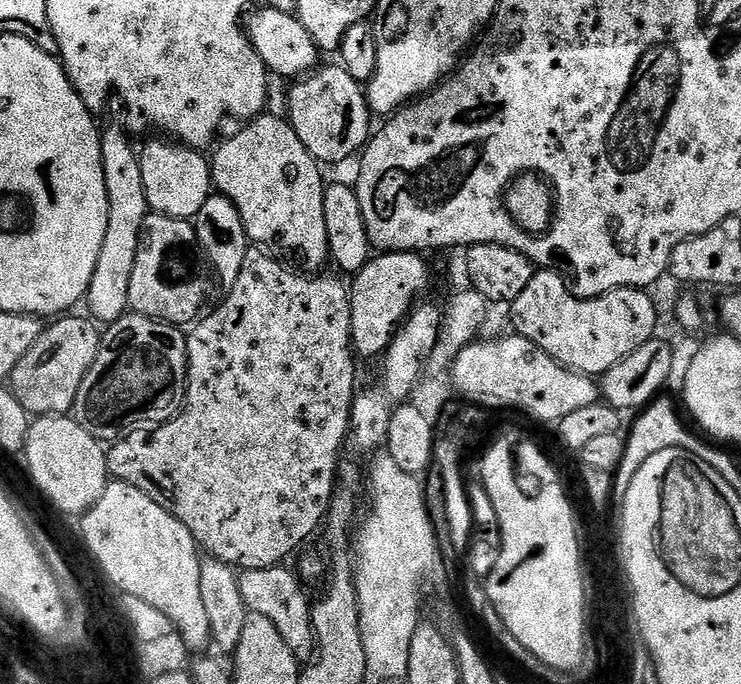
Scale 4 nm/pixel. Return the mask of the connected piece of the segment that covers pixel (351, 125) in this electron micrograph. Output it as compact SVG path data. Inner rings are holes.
M342 66L335 67L317 67L311 74L297 79L288 90L287 121L291 124L294 134L298 134L302 146L306 146L306 150L310 150L313 158L324 166L340 164L343 160L350 159L352 155L355 157L367 145L370 139L368 127L371 126L372 120L374 121L373 113L368 107L365 89L354 78L350 78L350 74L346 74Z

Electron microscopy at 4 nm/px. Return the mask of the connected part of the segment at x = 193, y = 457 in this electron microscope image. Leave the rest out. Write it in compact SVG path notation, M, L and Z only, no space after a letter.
M256 246L249 247L248 253L246 254L246 262L242 262L242 274L238 274L236 281L227 289L228 297L226 297L212 313L209 311L203 318L197 319L195 323L191 325L190 331L187 333L188 389L184 395L184 404L180 407L180 413L172 420L168 420L165 424L153 427L151 430L147 427L142 427L131 432L125 432L106 452L108 458L108 474L112 480L121 480L130 486L138 486L138 490L142 490L142 494L146 494L146 498L154 498L154 502L158 502L158 506L162 506L162 510L174 514L174 518L178 518L178 522L182 522L182 526L186 526L186 530L190 530L190 534L196 539L197 545L199 545L211 559L221 560L222 562L231 564L232 567L237 570L266 570L267 568L283 565L285 561L287 561L284 559L286 559L291 552L298 551L319 528L321 531L322 525L325 523L328 515L328 510L332 507L332 497L335 496L338 491L338 469L342 464L340 451L343 450L344 444L346 448L346 441L350 436L350 429L352 427L352 401L355 400L358 391L358 385L356 385L356 362L358 363L358 360L354 355L351 338L351 298L349 296L349 289L346 287L345 282L343 284L343 282L339 280L339 278L341 279L339 275L336 275L337 277L324 276L325 274L303 275L304 276L299 276L298 273L291 272L288 268L283 268L283 266L272 257L272 254L269 254L267 251L261 250Z

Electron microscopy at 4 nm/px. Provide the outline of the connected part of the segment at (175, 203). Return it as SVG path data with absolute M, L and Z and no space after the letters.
M164 138L152 139L156 140L139 149L142 182L146 186L149 209L157 216L192 220L214 192L209 161L203 151L186 148L179 142L169 142Z

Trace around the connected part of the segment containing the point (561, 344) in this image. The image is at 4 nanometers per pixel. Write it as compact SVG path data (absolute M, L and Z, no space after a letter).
M547 270L533 271L526 290L518 294L518 298L510 305L512 324L515 335L524 336L534 346L546 350L550 358L554 358L562 366L572 368L583 376L593 378L603 377L622 358L634 354L638 346L650 342L656 335L656 304L648 297L649 293L643 288L616 288L605 296L596 296L593 300L579 300L572 295L557 272Z

